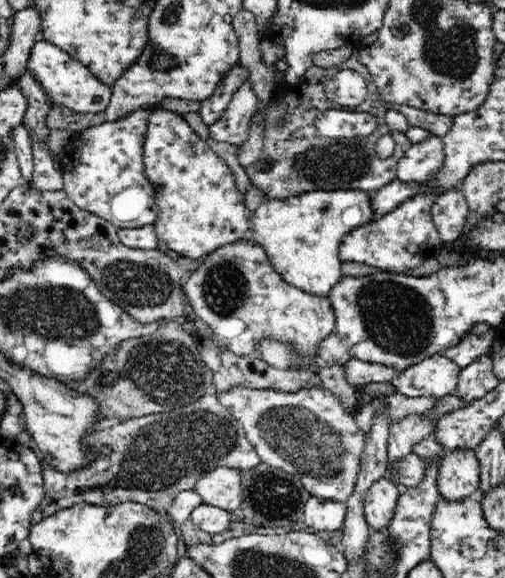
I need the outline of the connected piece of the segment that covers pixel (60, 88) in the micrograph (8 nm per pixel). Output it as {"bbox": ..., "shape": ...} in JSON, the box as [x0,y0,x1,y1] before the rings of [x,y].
{"bbox":[27,39,112,113],"shape":[[[45,39],[36,41],[32,45],[27,69],[33,79],[37,80],[45,95],[51,95],[52,105],[69,108],[69,111],[77,113],[99,113],[109,105],[112,88],[101,83],[101,80],[91,74],[89,68],[70,56],[64,49]]]}

